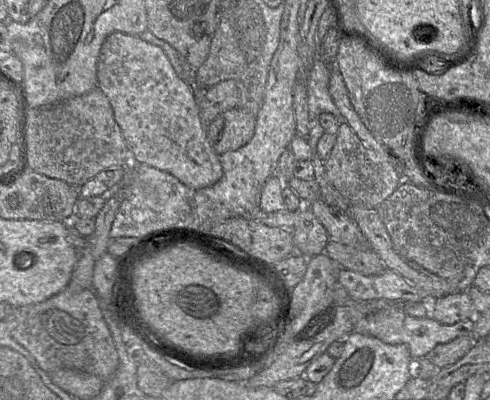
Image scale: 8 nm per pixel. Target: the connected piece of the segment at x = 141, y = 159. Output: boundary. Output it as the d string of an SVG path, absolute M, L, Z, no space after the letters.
M113 32L104 40L100 55L98 58L97 66L97 87L107 96L111 107L113 109L114 118L118 124L125 143L130 152L132 162L136 164L147 164L158 170L170 173L176 177L181 183L186 185L193 191L201 188L209 187L215 184L223 174L222 166L219 160L219 156L211 147L207 139L207 127L205 127L199 117L199 109L196 104L196 100L189 85L178 77L171 62L165 52L158 46L152 45L138 37L138 35L129 35L121 32Z

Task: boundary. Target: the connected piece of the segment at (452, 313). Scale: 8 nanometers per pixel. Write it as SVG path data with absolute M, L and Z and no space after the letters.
M467 291L447 294L438 299L431 299L429 305L429 318L452 325L459 321L474 318L474 309Z

